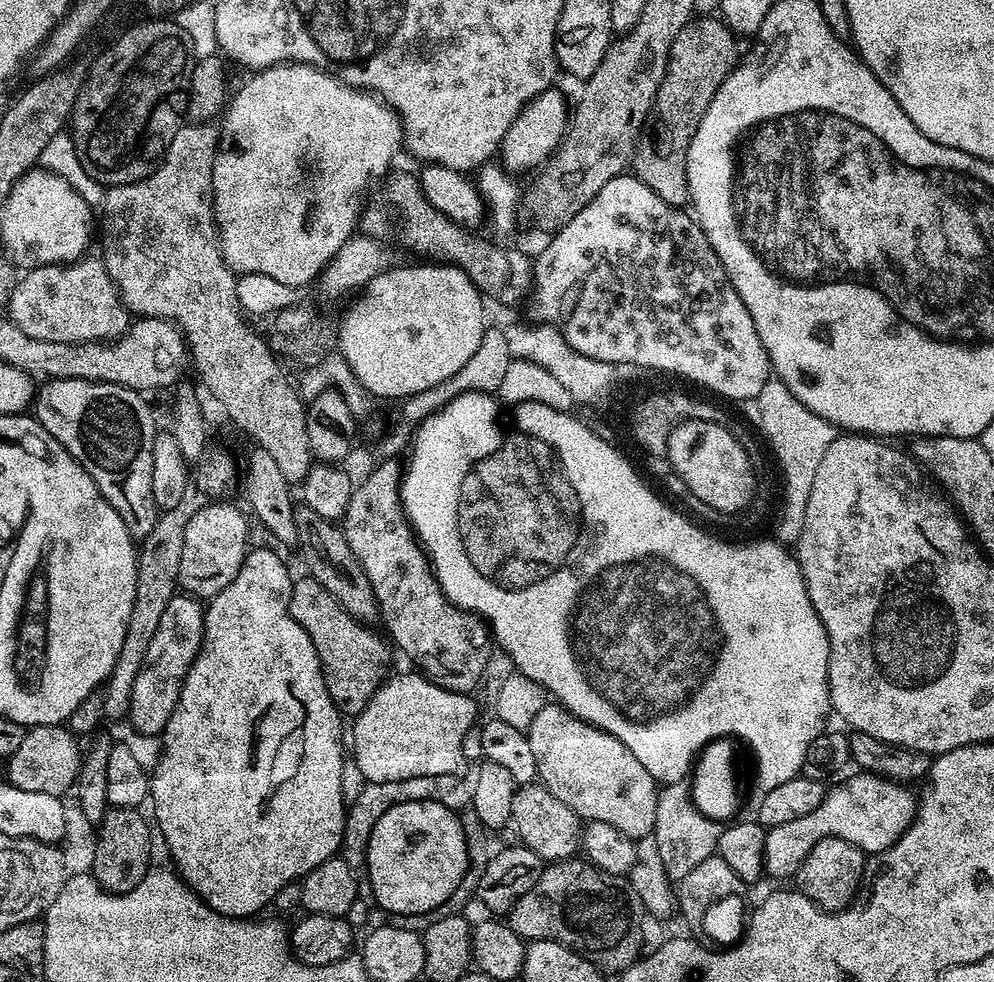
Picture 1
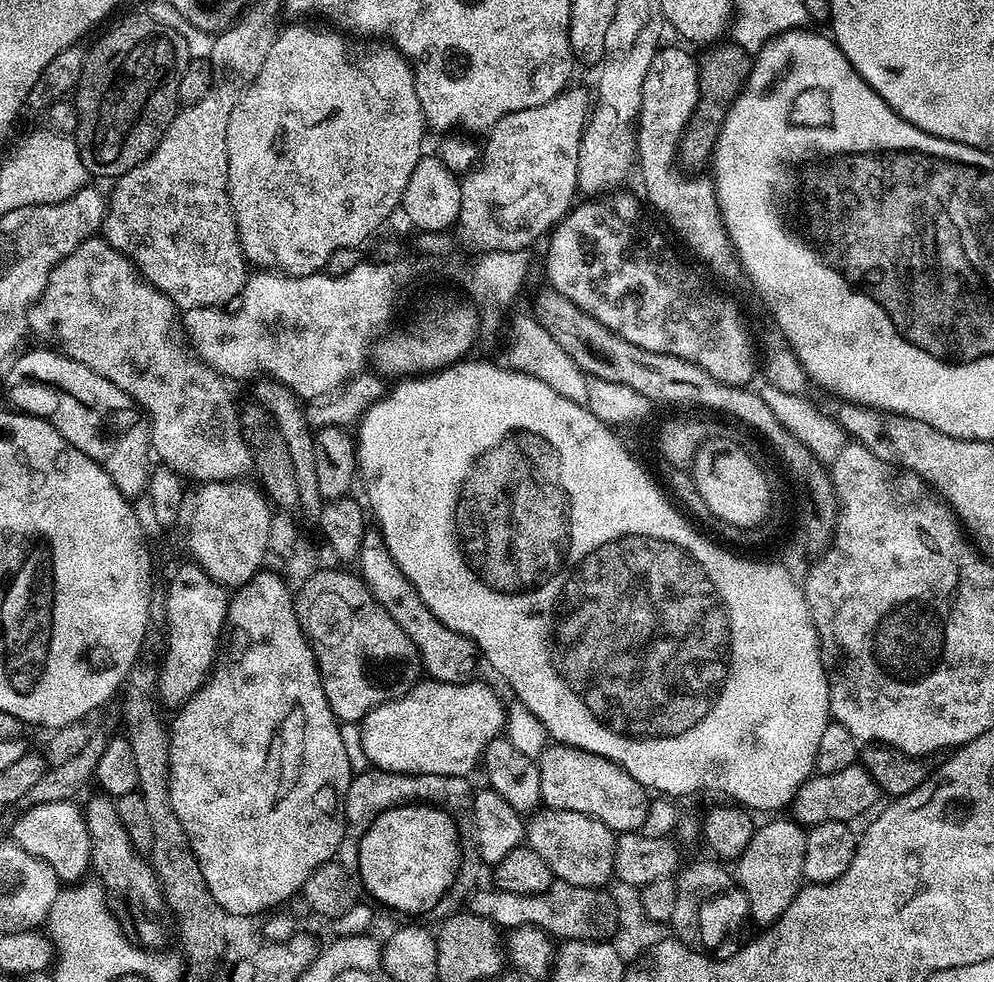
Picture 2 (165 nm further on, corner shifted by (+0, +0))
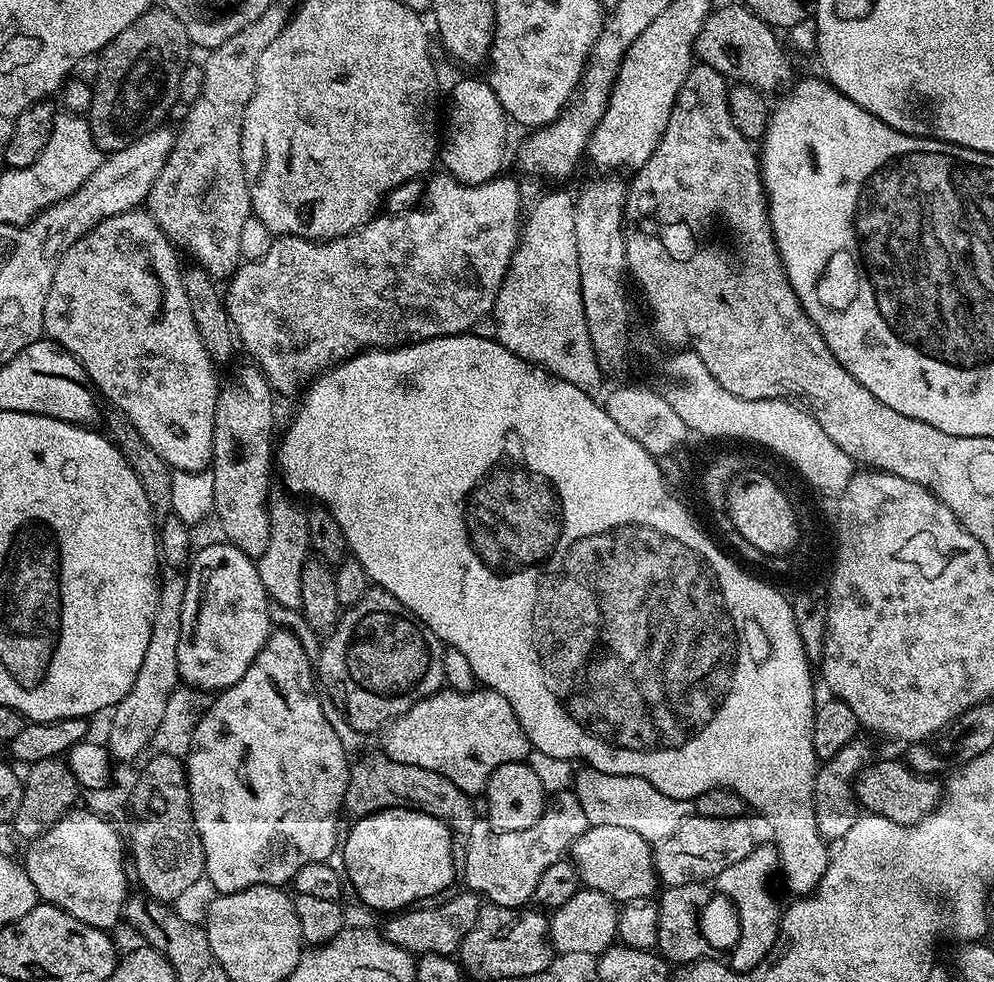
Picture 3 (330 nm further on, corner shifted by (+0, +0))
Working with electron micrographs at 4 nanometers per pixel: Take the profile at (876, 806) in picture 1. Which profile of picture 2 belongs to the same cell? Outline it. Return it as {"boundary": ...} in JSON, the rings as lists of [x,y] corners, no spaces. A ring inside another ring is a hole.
{"boundary":[[[772,818],[769,824],[761,823],[759,827],[757,827],[756,833],[750,838],[750,842],[746,846],[746,850],[742,850],[742,854],[739,856],[737,860],[734,861],[734,876],[738,881],[738,886],[742,891],[746,894],[746,898],[748,899],[748,915],[750,917],[751,923],[760,924],[759,926],[767,926],[769,924],[773,924],[775,920],[777,920],[780,915],[786,910],[786,906],[790,906],[790,902],[794,902],[794,898],[796,897],[797,892],[800,891],[802,887],[802,881],[804,880],[804,859],[806,858],[806,832],[801,825],[797,824],[795,819],[787,818],[788,820],[776,820],[780,818]]]}

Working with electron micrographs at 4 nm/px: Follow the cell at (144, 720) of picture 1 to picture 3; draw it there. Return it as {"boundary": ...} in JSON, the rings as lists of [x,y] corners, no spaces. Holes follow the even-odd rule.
{"boundary":[[[219,543],[197,547],[191,553],[178,641],[179,679],[193,690],[205,688],[211,694],[234,686],[274,631],[273,609],[258,578],[256,560],[233,544]]]}

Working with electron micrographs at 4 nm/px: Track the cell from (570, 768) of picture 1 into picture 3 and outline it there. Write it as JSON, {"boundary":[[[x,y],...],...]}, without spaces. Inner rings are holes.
{"boundary":[[[572,790],[555,793],[545,803],[542,818],[530,826],[530,830],[518,830],[520,836],[508,836],[512,840],[512,848],[480,848],[480,818],[476,819],[470,834],[466,837],[463,845],[463,852],[466,854],[466,862],[462,865],[462,880],[466,883],[467,891],[475,892],[477,896],[483,898],[488,904],[497,904],[500,908],[523,908],[536,895],[536,887],[542,874],[554,866],[554,862],[565,859],[571,853],[572,843],[589,828],[589,823],[579,805],[576,793]]]}

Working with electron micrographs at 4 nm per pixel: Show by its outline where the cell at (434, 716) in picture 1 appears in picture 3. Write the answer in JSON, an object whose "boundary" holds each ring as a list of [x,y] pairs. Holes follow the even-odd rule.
{"boundary":[[[441,690],[432,696],[422,698],[414,706],[410,706],[410,710],[406,710],[406,714],[402,714],[398,718],[394,718],[390,723],[385,724],[379,733],[379,747],[385,756],[394,758],[394,762],[406,762],[406,766],[422,766],[422,770],[434,770],[438,774],[442,774],[446,778],[450,778],[450,782],[454,782],[454,786],[458,786],[458,790],[462,790],[466,795],[473,798],[479,797],[484,789],[488,787],[490,782],[490,774],[494,774],[494,770],[498,770],[498,766],[506,766],[506,762],[524,762],[530,755],[530,745],[526,734],[522,730],[522,726],[518,722],[518,718],[514,714],[514,710],[510,706],[510,702],[506,702],[506,698],[502,698],[502,694],[497,692],[489,692],[487,690],[473,690],[471,692],[454,692],[451,690]]]}

